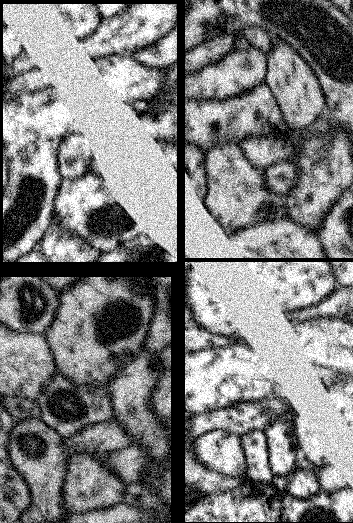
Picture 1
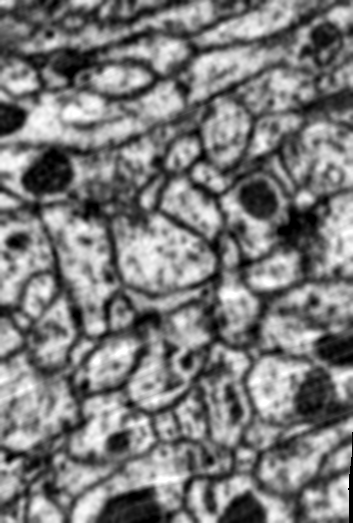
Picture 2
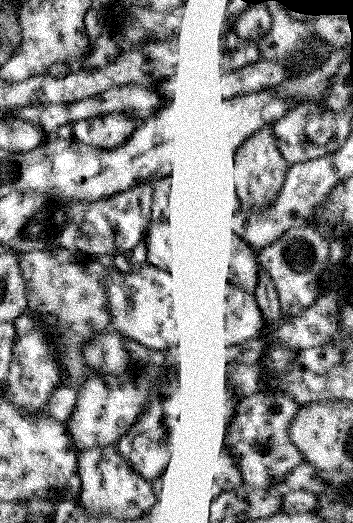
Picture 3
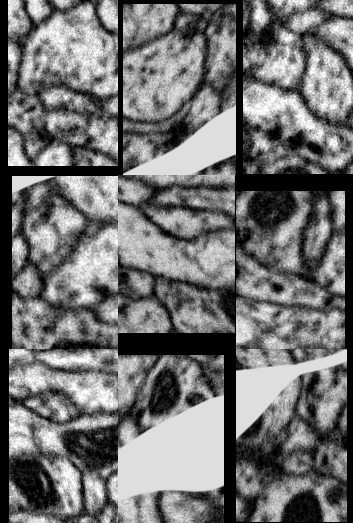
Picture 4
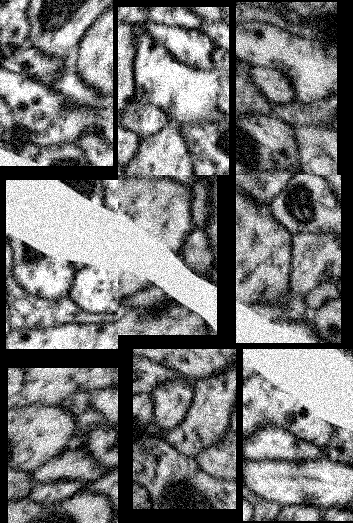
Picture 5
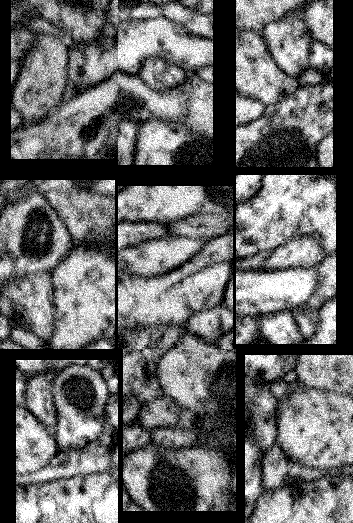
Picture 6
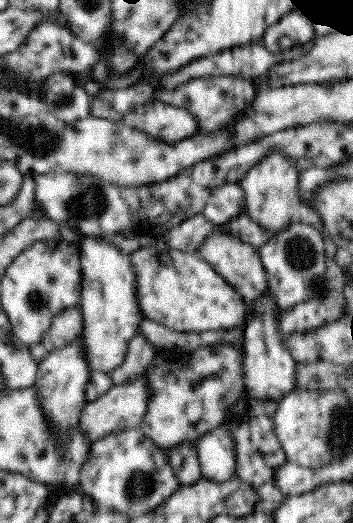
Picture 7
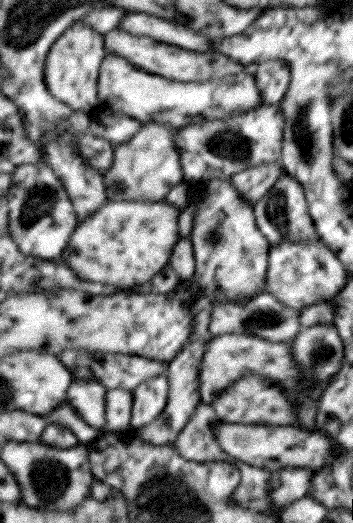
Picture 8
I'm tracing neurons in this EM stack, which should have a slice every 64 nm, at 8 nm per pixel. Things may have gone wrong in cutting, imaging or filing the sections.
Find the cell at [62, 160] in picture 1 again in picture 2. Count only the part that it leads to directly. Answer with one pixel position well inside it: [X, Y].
[17, 76]

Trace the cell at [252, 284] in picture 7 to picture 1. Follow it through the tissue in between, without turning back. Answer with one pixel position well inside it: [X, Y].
[235, 199]

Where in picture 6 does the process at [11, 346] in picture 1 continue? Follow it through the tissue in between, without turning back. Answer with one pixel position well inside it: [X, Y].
[28, 303]

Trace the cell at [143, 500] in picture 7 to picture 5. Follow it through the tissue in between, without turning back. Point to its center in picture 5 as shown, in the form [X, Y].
[208, 419]

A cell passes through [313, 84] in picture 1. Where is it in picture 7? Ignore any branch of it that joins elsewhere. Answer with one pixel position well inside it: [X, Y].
[272, 189]

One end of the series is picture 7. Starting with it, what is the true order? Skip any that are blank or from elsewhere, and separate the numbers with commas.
7, 2, 3, 4, 6, 5, 8, 1

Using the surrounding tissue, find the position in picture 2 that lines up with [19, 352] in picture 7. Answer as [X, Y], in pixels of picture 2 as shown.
[5, 320]

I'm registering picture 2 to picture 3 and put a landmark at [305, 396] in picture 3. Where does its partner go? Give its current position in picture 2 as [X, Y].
[261, 351]

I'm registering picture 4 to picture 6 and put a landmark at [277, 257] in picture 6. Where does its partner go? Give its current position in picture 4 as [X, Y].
[74, 94]

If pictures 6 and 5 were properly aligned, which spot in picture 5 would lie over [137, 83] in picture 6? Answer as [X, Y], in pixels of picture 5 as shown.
[301, 98]

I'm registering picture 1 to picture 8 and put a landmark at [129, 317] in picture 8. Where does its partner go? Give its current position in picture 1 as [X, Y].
[238, 368]

